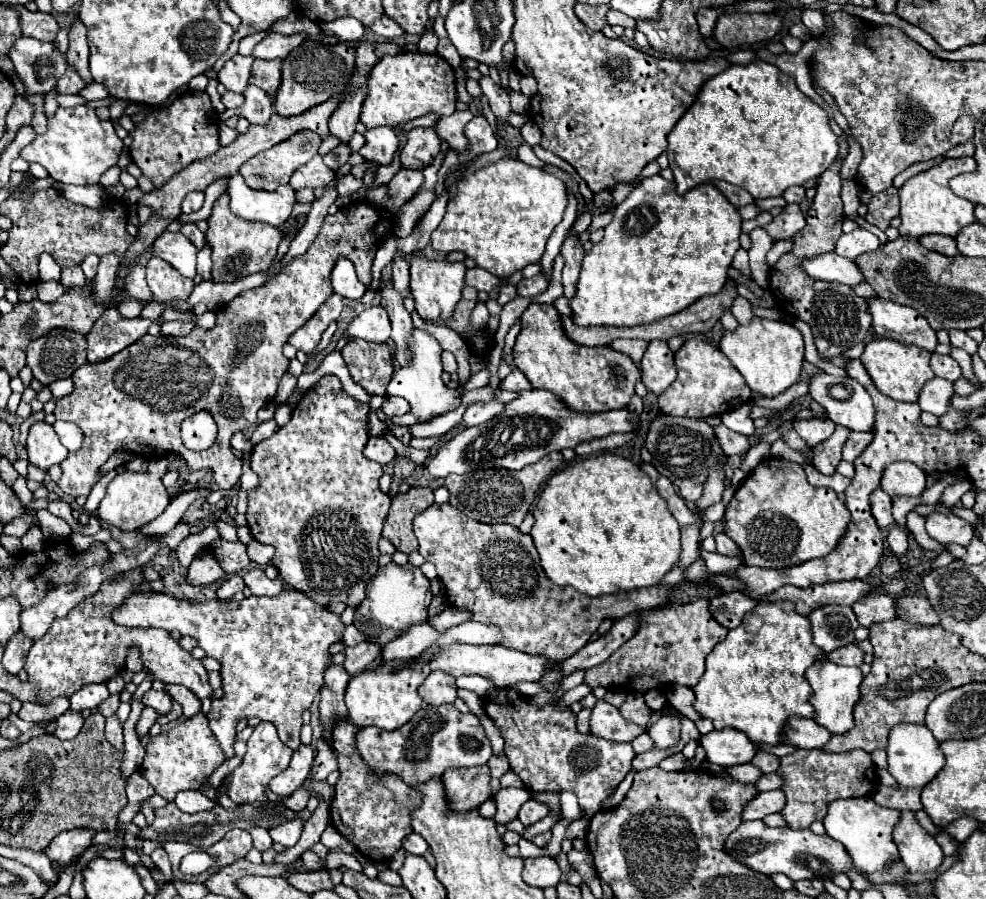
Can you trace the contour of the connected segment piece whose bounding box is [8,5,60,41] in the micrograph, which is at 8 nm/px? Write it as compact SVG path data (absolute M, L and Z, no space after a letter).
M8 5L10 9L18 9L18 17L20 17L20 27L22 27L22 35L26 37L34 37L40 41L54 41L56 33L58 33L58 23L52 15L42 13L42 11L28 11L22 5Z

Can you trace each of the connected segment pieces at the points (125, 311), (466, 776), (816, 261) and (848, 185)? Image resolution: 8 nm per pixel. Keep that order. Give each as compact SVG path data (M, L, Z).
M136 299L126 301L124 305L120 305L118 313L120 313L120 317L122 317L122 319L132 319L132 317L138 317L138 315L140 315L140 301L136 301Z
M486 765L448 769L442 775L448 809L452 813L466 813L480 807L490 795L490 771Z
M822 253L818 257L806 257L800 261L800 267L818 281L836 281L850 287L862 281L862 273L858 271L856 263L836 253Z
M850 180L842 181L842 195L844 215L850 219L858 217L858 207L860 207L860 197L858 197L858 187Z

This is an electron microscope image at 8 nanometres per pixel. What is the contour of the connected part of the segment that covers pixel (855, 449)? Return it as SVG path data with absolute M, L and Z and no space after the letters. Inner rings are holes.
M854 431L854 433L848 437L848 441L846 441L844 449L842 449L844 461L854 463L854 461L862 455L862 451L870 445L870 439L872 439L872 437L874 437L872 433L856 433L856 431Z

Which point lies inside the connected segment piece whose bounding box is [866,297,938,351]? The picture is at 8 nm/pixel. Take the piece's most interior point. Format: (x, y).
(889, 319)

